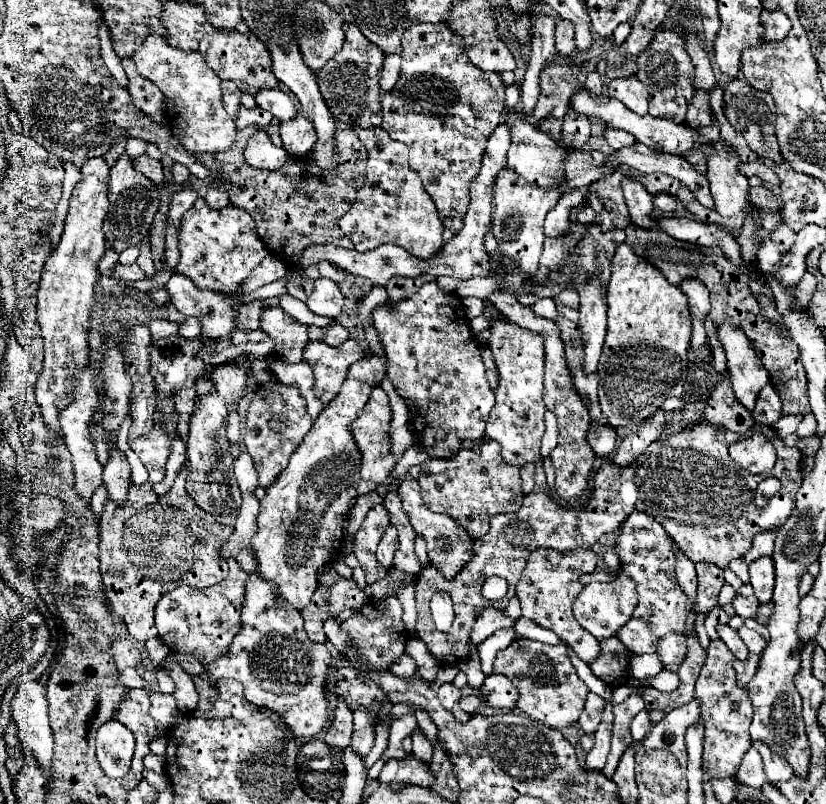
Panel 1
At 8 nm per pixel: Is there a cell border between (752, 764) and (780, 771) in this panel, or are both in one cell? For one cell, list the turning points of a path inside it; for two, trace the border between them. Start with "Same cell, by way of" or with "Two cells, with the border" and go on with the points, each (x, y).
Two cells, with the border (753, 746), (758, 750), (758, 753), (760, 753), (761, 755), (764, 773), (767, 777), (767, 782)

